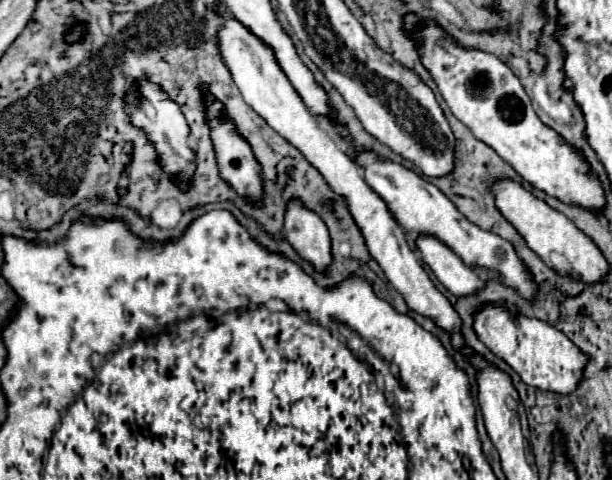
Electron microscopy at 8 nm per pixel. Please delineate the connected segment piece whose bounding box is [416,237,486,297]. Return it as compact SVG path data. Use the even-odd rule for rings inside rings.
M422 237L416 241L416 247L420 251L422 261L434 271L438 281L456 297L474 295L480 289L484 289L484 279L466 267L452 249L442 245L434 237Z

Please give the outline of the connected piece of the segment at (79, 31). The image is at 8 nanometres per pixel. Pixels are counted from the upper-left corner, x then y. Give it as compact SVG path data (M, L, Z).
M74 19L74 23L64 31L64 41L68 45L74 45L74 43L82 43L86 39L86 33L88 33L88 25L82 23L80 19Z

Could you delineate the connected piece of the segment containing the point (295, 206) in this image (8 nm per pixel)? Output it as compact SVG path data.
M292 201L286 211L284 231L286 241L302 259L312 263L316 271L326 273L332 263L332 247L324 221L320 221L316 213L304 209L300 201Z

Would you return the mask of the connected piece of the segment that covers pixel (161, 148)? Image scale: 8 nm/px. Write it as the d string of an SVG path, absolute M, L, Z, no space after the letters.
M140 79L136 89L126 95L126 115L132 127L140 129L148 143L154 145L158 165L160 169L168 175L168 179L180 189L188 191L194 179L194 169L196 169L196 151L188 147L188 135L190 127L186 123L186 117L180 111L180 105L168 97L166 91L160 89L158 83L152 83L148 79Z

